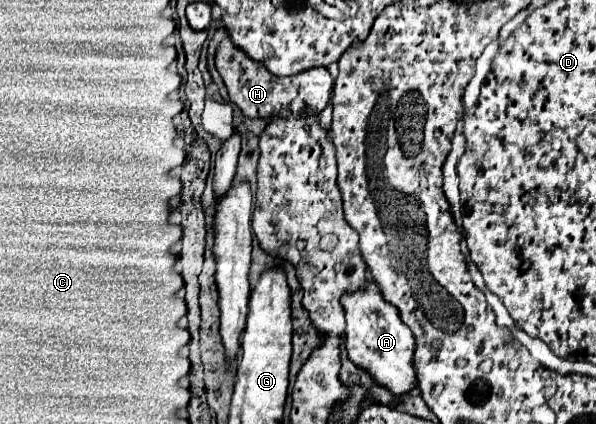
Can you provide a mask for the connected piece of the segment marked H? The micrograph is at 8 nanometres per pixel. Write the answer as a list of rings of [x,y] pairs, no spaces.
[[[224,38],[218,44],[214,60],[216,70],[220,72],[224,86],[228,90],[230,102],[236,104],[248,118],[270,118],[272,114],[286,114],[290,112],[290,102],[294,98],[304,100],[308,104],[308,112],[322,112],[332,94],[334,78],[326,68],[310,68],[306,72],[300,72],[298,76],[286,76],[286,78],[270,76],[270,72],[266,72],[262,64],[254,64],[254,60],[250,60],[244,52],[238,52],[238,48],[234,48],[230,38]]]

